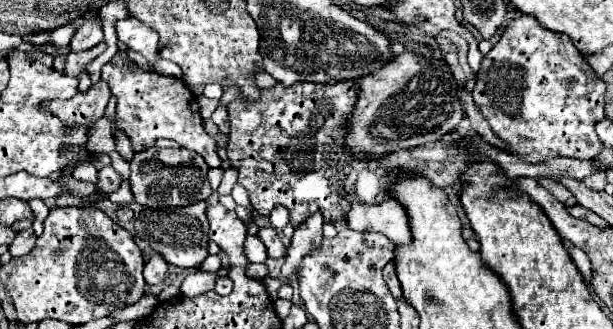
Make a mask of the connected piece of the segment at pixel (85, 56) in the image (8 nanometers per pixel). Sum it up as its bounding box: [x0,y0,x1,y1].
[63,42,105,92]

